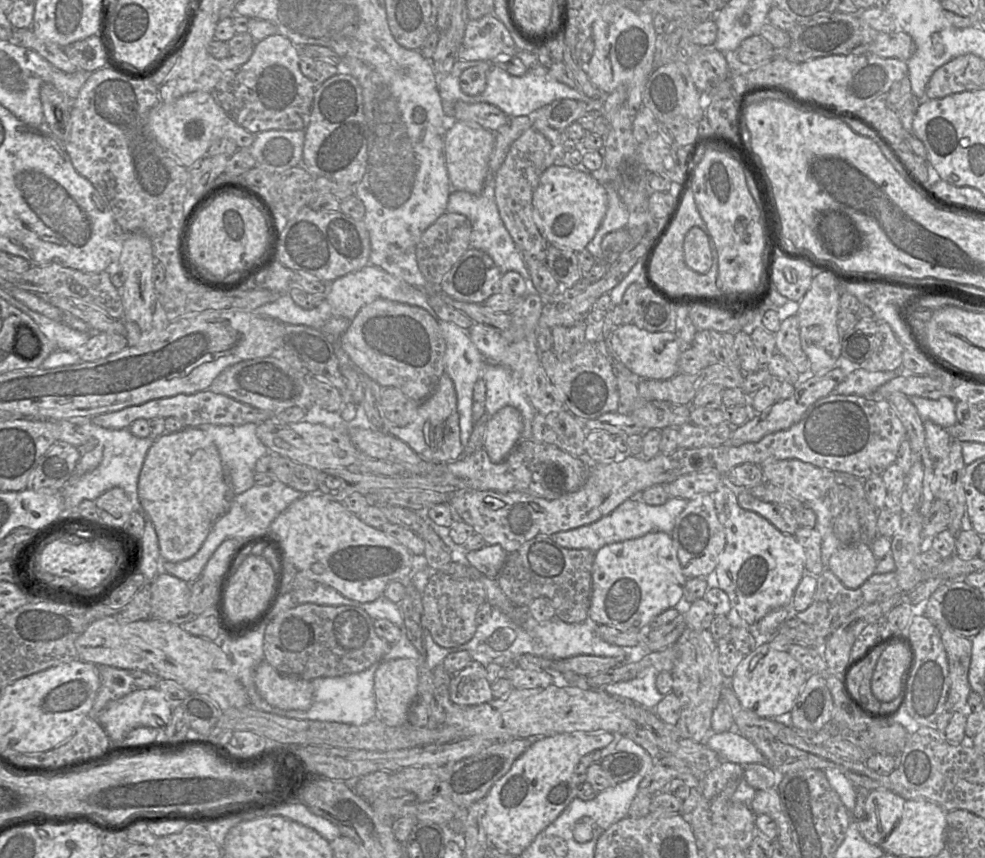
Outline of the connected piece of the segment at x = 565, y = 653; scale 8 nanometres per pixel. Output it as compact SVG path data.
M492 607L490 618L477 626L474 636L468 642L453 648L440 647L433 641L429 631L424 629L423 642L426 654L423 657L423 664L426 670L433 670L436 666L442 665L448 654L459 651L469 652L472 660L481 663L484 667L492 661L502 664L502 660L506 658L523 654L532 654L547 659L565 659L577 655L626 659L632 654L638 654L633 647L621 647L600 638L595 631L597 625L599 624L592 623L589 618L581 623L566 623L556 615L548 621L537 622L528 613L526 621L522 625L518 625L498 608Z

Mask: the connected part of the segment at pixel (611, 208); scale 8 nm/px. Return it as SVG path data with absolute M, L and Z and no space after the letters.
M604 165L596 171L591 171L591 175L604 186L607 193L606 213L596 234L586 246L586 249L597 261L602 260L601 242L604 236L612 231L625 228L628 224L630 212L607 179Z

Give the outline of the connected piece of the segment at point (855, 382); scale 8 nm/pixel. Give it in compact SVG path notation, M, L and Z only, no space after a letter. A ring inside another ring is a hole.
M842 356L837 361L836 367L840 367L847 377L836 386L832 394L871 397L877 388L901 374L901 369L869 371L863 368L850 373L850 364L852 363Z

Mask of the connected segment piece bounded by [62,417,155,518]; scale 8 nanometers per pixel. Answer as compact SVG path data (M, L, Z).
M72 417L70 422L80 426L88 437L94 437L99 444L103 445L103 455L100 464L92 471L78 479L73 479L73 474L68 484L62 490L63 515L80 515L78 506L83 500L95 501L107 490L122 488L133 504L134 511L141 513L145 518L145 511L138 496L138 481L140 473L155 439L152 437L140 438L134 436L129 429L107 429L92 422L92 417Z

